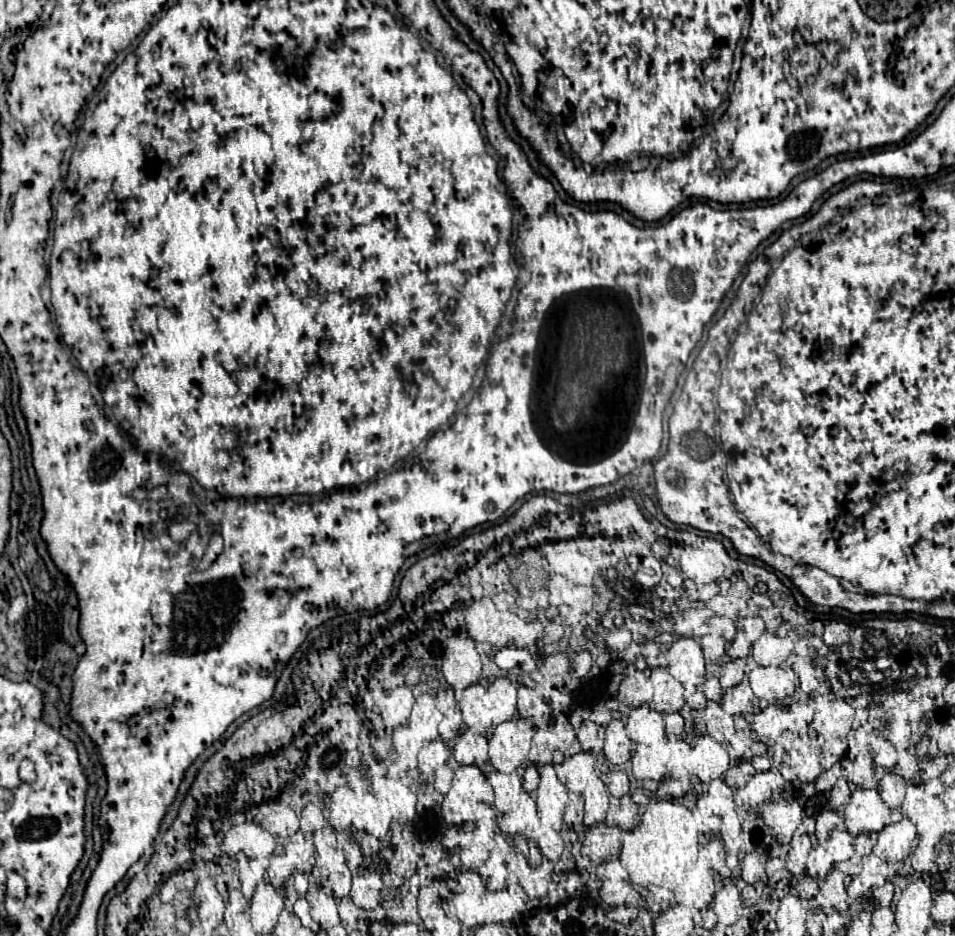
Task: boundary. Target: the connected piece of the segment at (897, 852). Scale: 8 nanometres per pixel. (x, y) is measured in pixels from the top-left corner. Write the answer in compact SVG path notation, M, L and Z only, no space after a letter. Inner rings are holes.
M902 819L879 832L873 854L883 857L886 863L896 863L913 855L920 842L914 823ZM915 839L917 845L913 845Z

